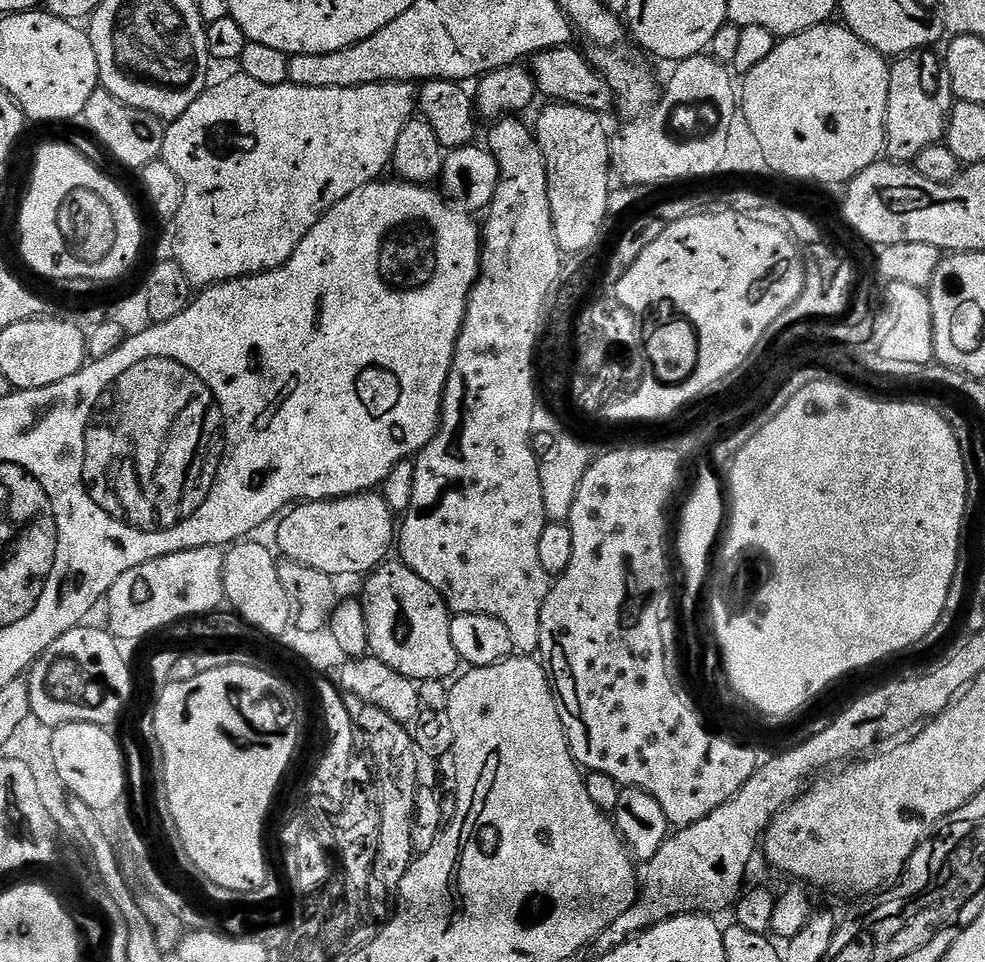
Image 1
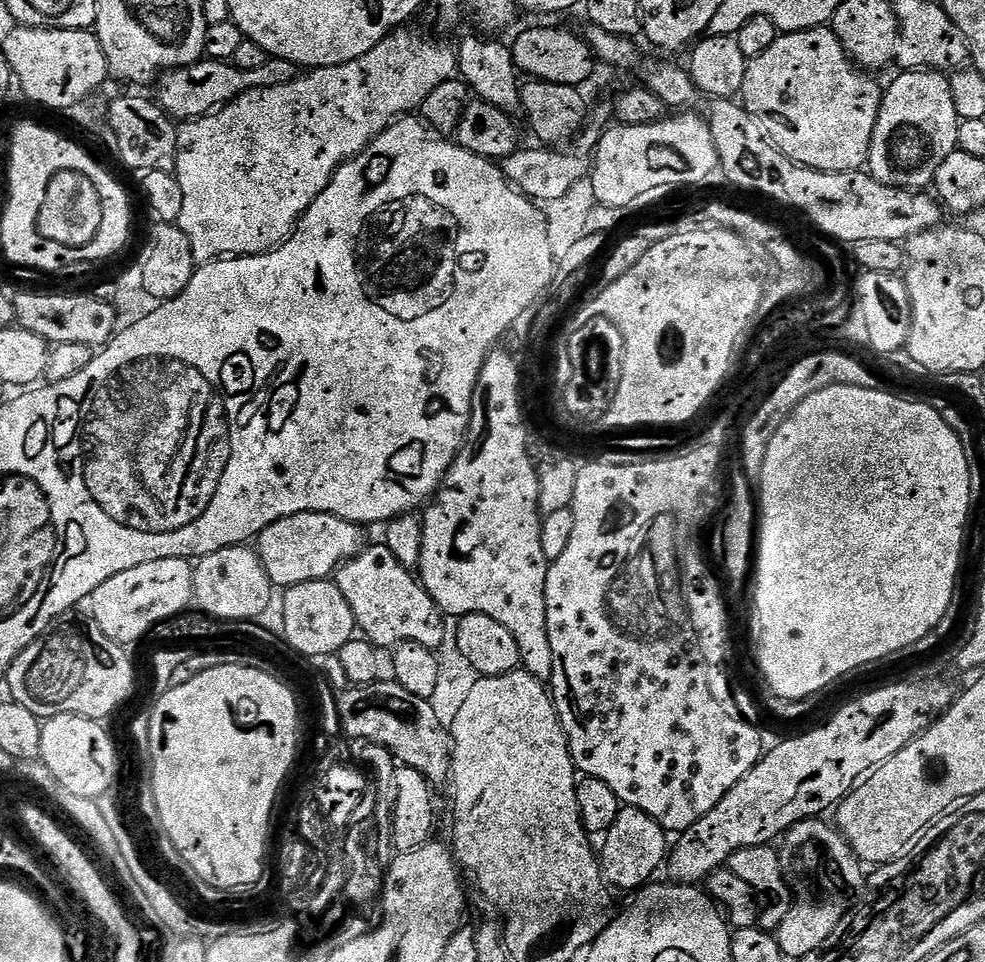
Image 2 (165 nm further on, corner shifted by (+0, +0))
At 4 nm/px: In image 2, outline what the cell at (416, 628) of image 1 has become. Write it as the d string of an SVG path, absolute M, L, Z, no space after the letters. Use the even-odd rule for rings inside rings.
M382 542L367 547L341 564L334 573L334 583L342 590L342 598L350 602L357 629L377 649L395 649L397 644L421 644L423 648L439 649L444 640L446 617L430 598L413 569L402 566Z

